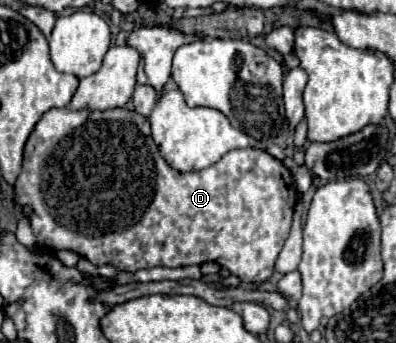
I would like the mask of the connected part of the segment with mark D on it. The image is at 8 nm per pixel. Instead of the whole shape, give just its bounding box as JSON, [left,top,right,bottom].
[17,108,297,284]

